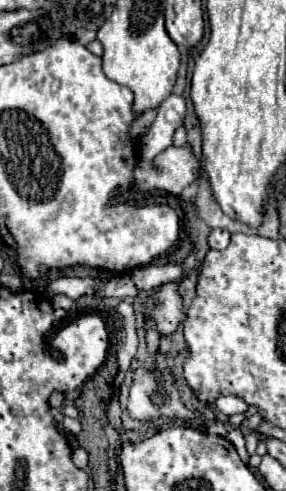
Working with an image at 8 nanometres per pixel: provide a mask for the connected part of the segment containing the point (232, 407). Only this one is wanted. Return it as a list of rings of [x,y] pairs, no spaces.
[[[232,395],[216,399],[214,407],[216,407],[222,415],[236,415],[236,413],[244,413],[244,411],[248,409],[248,405],[246,405],[240,397],[232,397]]]

